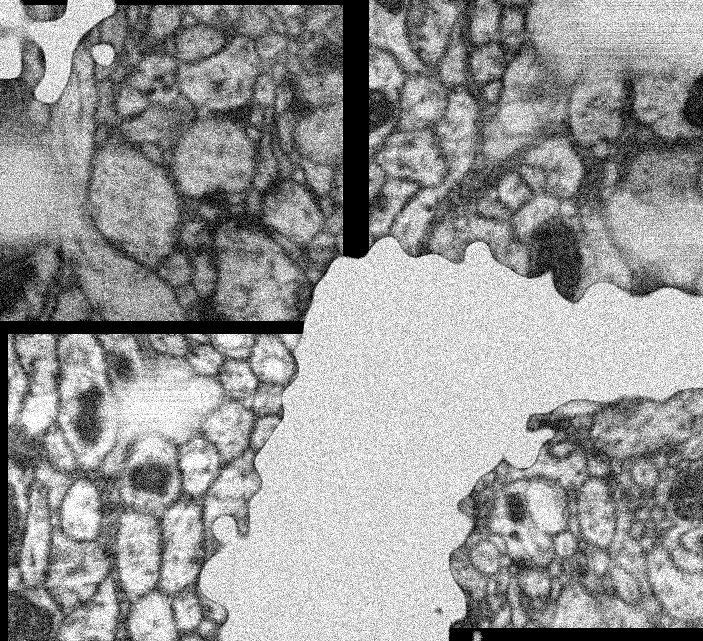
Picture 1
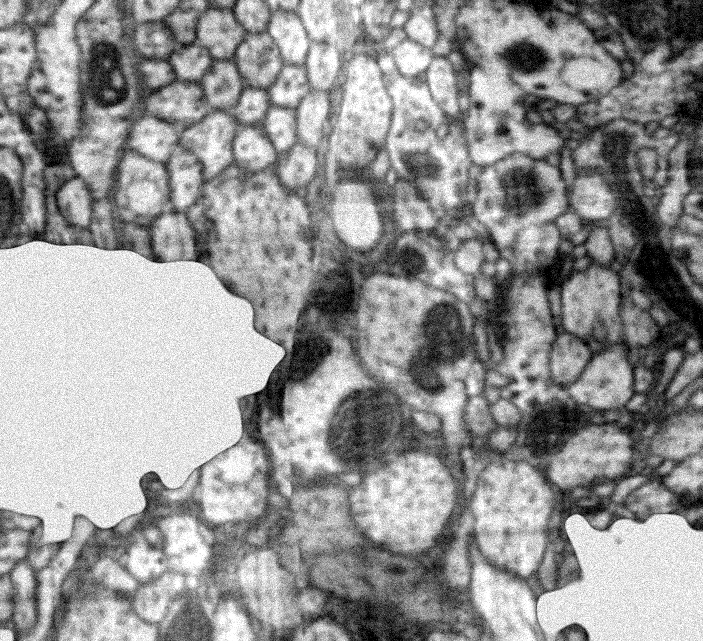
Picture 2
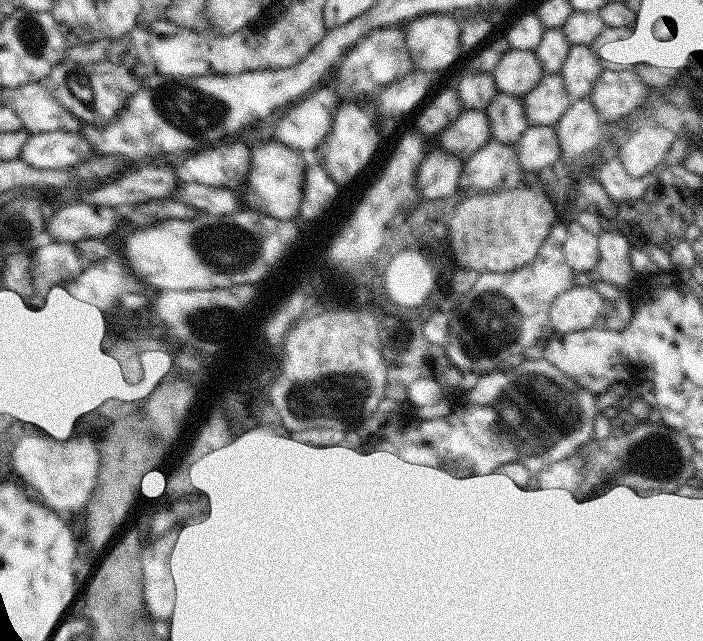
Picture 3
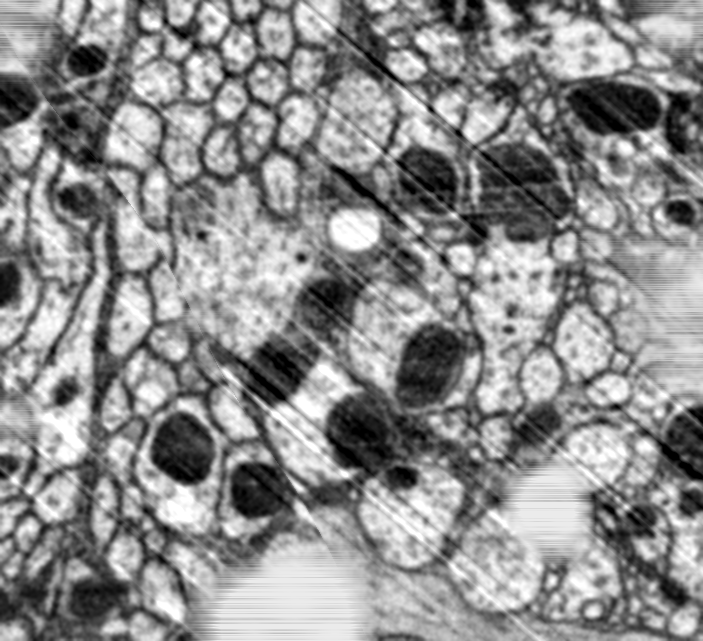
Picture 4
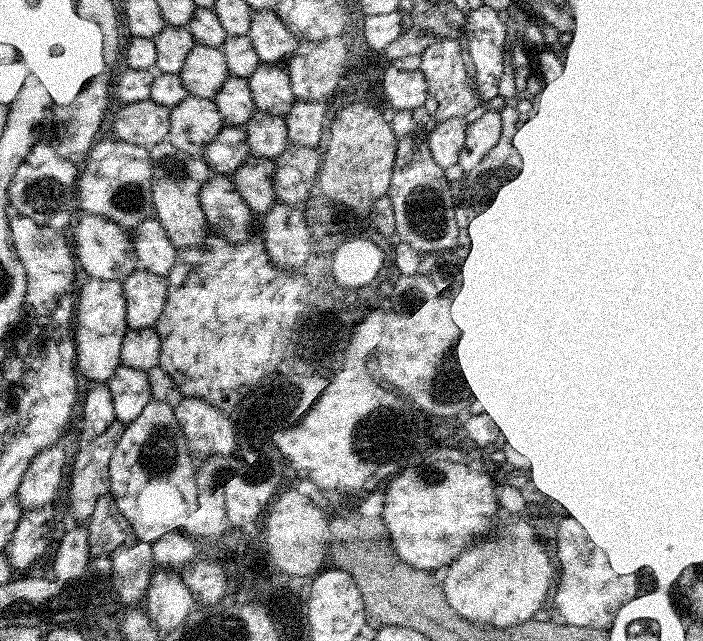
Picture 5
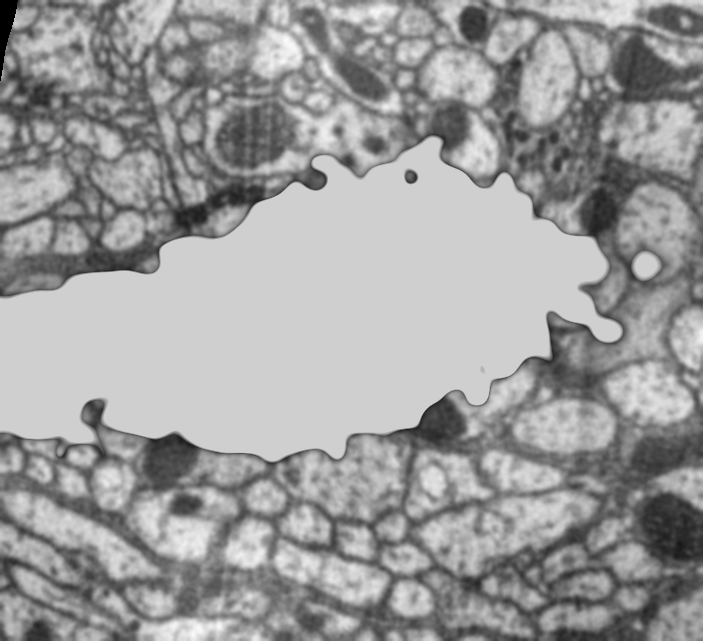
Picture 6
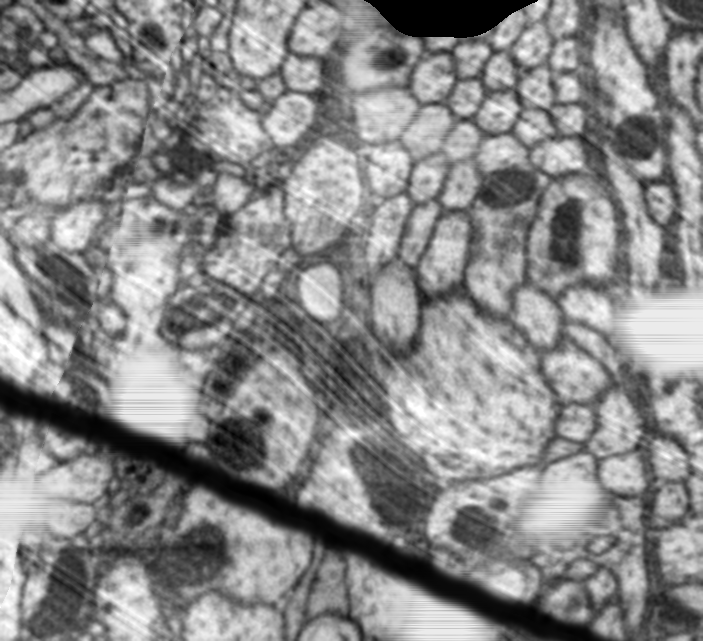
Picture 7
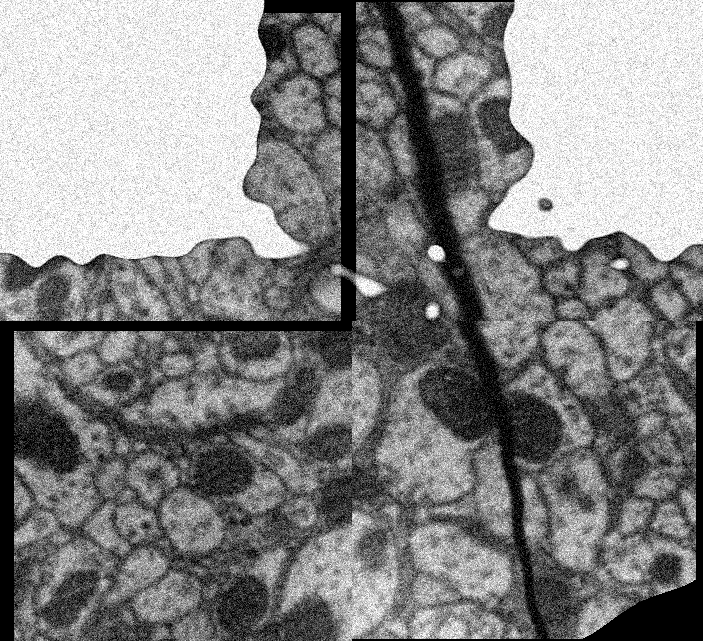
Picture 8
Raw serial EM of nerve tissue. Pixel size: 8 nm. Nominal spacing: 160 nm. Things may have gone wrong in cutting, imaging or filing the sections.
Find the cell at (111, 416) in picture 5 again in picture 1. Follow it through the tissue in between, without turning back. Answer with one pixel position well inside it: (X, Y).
(487, 14)

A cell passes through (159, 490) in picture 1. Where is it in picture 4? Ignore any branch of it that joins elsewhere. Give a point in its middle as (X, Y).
(137, 227)

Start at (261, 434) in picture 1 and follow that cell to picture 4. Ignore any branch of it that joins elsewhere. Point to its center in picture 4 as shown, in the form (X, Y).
(221, 152)

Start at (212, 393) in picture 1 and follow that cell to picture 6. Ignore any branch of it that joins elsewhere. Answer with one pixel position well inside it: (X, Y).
(112, 478)

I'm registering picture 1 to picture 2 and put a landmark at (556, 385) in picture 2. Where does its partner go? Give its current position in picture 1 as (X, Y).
(182, 79)

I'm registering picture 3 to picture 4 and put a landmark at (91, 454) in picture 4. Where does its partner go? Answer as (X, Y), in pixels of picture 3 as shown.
(137, 156)

